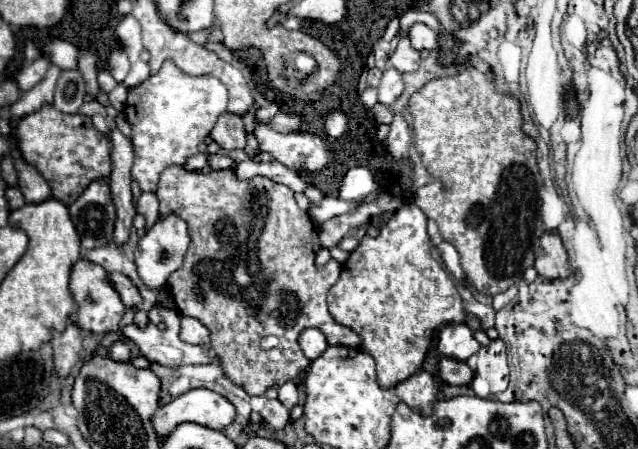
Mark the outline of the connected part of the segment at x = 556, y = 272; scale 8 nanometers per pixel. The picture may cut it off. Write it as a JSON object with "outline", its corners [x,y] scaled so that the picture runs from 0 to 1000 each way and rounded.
{"outline":[[[853,519],[843,541],[837,546],[837,599],[850,621],[875,621],[893,612],[890,590],[890,563],[881,546],[881,532],[875,519]]]}

